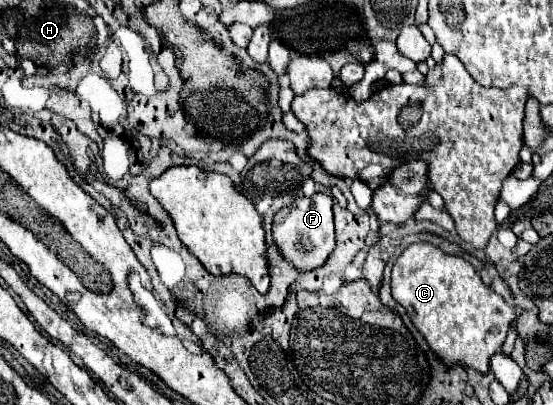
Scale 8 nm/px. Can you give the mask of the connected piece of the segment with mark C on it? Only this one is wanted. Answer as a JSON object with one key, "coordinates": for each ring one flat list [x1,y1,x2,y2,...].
{"coordinates":[[413,243,401,253,391,271,391,293,393,299,407,309,413,325,423,333,431,349,447,365,463,363,479,373,489,371,489,357,501,349,509,325,515,319,513,309,503,301,501,295,497,295,489,285,481,281,479,273,473,269,469,261,457,255,449,255,431,243]]}

